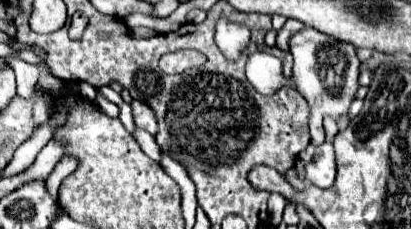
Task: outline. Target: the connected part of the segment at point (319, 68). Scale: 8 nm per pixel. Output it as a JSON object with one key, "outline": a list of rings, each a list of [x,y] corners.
{"outline":[[[303,27],[291,37],[289,51],[295,59],[295,65],[291,79],[287,79],[287,85],[293,85],[293,89],[297,89],[297,93],[301,93],[309,103],[311,141],[315,143],[319,141],[319,133],[323,133],[321,121],[325,115],[339,119],[349,113],[349,107],[355,101],[359,89],[359,59],[353,45],[309,27]]]}

